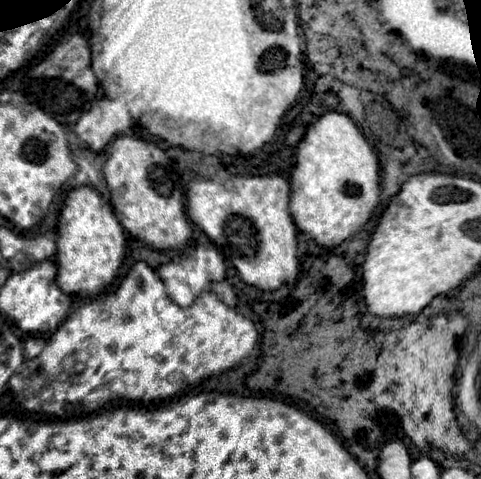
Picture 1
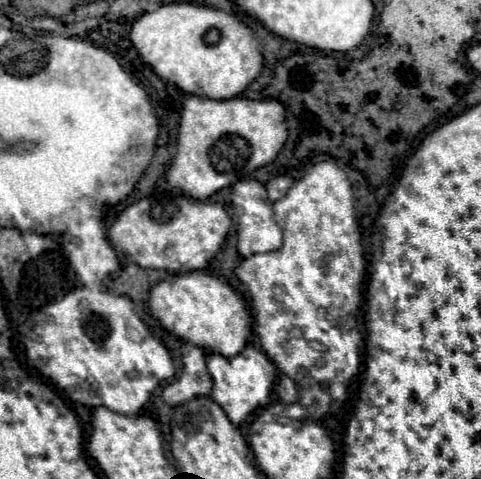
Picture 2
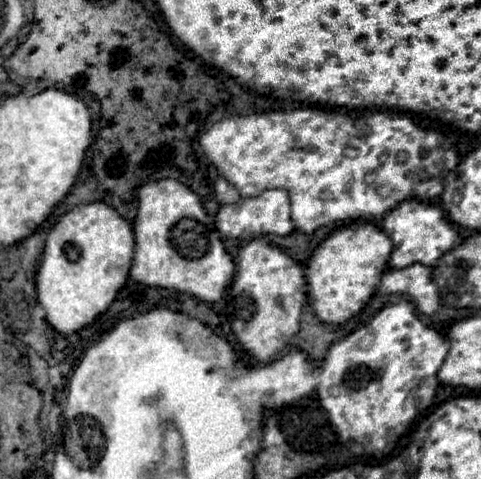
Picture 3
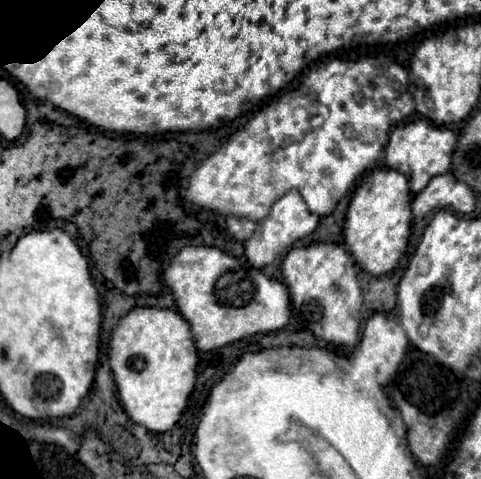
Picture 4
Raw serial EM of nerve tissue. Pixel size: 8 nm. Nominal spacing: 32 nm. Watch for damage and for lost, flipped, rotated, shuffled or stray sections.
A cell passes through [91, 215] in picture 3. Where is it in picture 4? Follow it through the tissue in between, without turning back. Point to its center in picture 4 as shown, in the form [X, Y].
[154, 366]

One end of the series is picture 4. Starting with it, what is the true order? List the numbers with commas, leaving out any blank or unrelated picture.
4, 3, 2, 1

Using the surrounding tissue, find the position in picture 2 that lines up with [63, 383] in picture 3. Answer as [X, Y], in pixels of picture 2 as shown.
[80, 33]

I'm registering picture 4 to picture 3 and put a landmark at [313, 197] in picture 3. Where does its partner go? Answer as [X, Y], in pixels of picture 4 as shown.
[317, 180]

